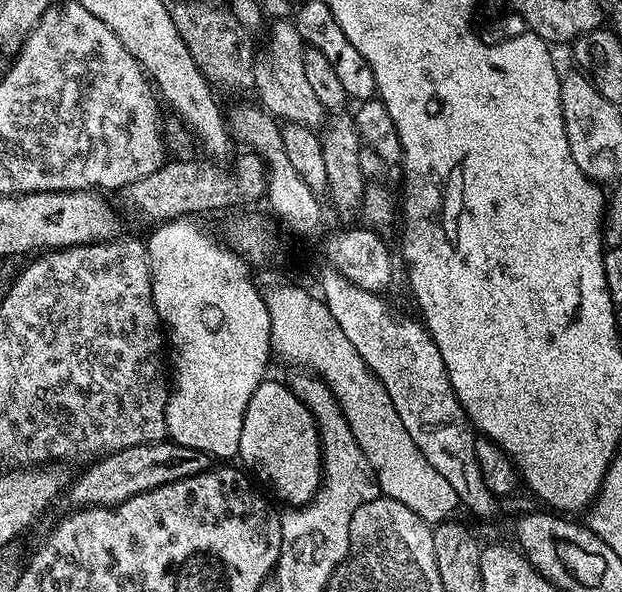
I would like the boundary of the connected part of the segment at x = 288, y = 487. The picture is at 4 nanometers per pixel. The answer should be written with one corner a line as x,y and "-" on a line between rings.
264,380
257,386
249,400
237,458
256,479
268,482
277,497
284,498
292,507
303,506
315,497
323,477
319,429
306,404
297,400
282,381
271,381

